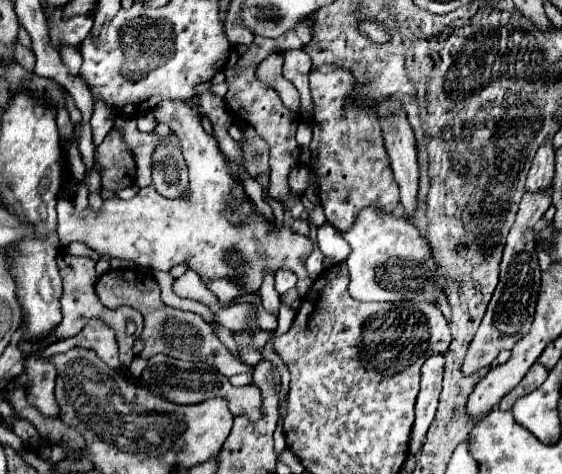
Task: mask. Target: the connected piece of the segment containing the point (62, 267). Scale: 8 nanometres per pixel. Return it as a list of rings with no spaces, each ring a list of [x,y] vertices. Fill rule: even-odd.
[[[59,251],[57,253],[57,267],[59,267],[61,277],[63,277],[63,295],[61,295],[61,313],[63,313],[63,319],[61,319],[61,323],[57,327],[53,327],[49,331],[49,339],[67,339],[67,337],[73,337],[73,335],[77,335],[85,327],[85,323],[89,319],[93,319],[93,317],[105,319],[105,325],[115,331],[117,345],[119,345],[119,355],[121,355],[121,365],[129,367],[131,361],[135,359],[133,343],[141,335],[141,329],[143,329],[143,317],[141,317],[141,313],[135,311],[135,309],[131,309],[129,306],[120,306],[119,309],[107,309],[107,307],[103,307],[103,303],[97,299],[95,289],[93,289],[95,279],[97,279],[95,261],[93,259],[89,259],[89,257],[75,257],[75,255],[67,253],[67,251]],[[127,321],[133,321],[137,325],[137,331],[133,335],[125,333]]]

